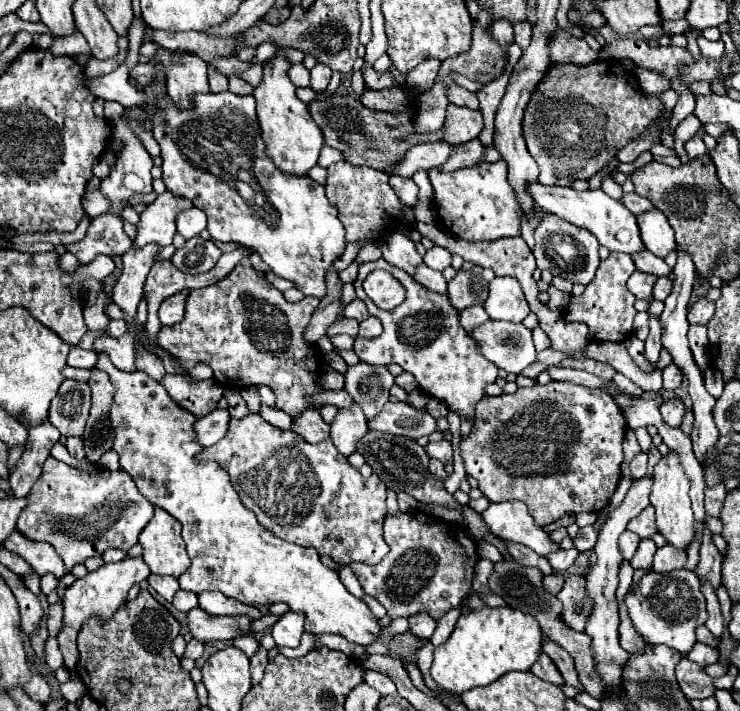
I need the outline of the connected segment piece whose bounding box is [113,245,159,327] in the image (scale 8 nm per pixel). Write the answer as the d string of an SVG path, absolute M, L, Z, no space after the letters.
M147 245L145 249L129 249L123 257L123 273L113 289L113 301L127 313L127 327L133 325L133 315L143 295L145 277L155 263L157 251L157 245Z

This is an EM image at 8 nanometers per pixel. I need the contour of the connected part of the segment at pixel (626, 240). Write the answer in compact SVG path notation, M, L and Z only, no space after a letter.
M533 183L533 185L529 185L527 191L535 199L537 207L561 217L563 221L569 221L577 227L591 231L597 237L597 241L611 251L635 255L635 253L645 249L645 245L639 237L639 227L637 227L635 215L629 213L619 201L605 195L601 189L597 189L597 191L573 191L571 187L545 187L541 183Z

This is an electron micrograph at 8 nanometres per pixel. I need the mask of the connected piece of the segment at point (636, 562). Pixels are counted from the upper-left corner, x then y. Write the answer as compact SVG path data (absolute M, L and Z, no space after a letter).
M641 539L633 559L629 561L633 569L643 569L643 571L651 571L651 563L653 563L653 555L655 555L657 547L653 543L653 539Z

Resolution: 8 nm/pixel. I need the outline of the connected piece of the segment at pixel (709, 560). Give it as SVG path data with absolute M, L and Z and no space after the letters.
M705 525L703 543L701 543L701 559L699 559L699 565L697 565L695 573L699 577L705 577L717 589L721 585L721 561L723 561L723 557L719 555L711 537L713 537L713 533Z

